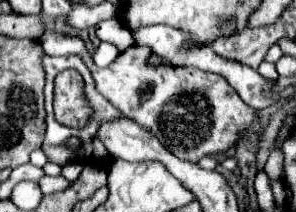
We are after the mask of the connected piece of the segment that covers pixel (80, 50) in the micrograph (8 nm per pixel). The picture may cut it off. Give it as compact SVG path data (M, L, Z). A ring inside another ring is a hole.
M48 30L42 34L40 44L48 56L80 54L92 70L98 92L106 96L124 116L148 132L154 132L154 136L158 136L158 140L182 160L198 162L208 154L226 152L236 146L258 120L256 110L250 108L238 92L234 92L234 88L230 88L224 76L192 66L152 66L148 64L152 54L148 46L130 46L120 52L110 66L98 68L84 46L84 40L78 36Z

